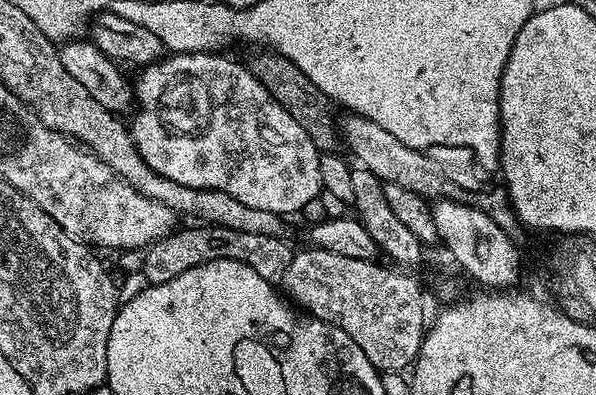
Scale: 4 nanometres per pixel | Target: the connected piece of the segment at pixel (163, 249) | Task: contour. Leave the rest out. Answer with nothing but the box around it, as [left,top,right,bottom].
[140,224,295,285]

